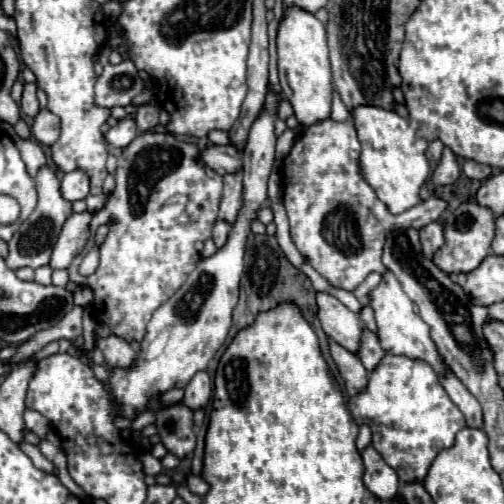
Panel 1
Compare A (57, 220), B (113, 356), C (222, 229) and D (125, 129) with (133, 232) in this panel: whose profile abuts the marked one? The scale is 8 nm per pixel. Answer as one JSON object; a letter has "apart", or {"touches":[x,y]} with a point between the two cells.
{"A":"apart","B":{"touches":[121,337]},"C":{"touches":[212,228]},"D":{"touches":[130,141]}}

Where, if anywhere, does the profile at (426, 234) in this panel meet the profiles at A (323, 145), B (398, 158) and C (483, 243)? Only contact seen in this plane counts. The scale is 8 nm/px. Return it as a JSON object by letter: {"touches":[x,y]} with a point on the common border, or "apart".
{"A":{"touches":[427,224]},"B":"apart","C":{"touches":[442,245]}}

